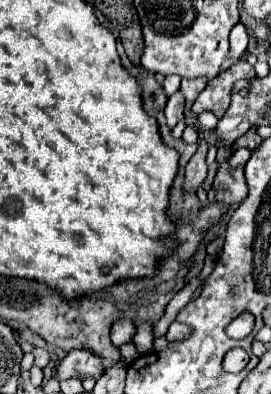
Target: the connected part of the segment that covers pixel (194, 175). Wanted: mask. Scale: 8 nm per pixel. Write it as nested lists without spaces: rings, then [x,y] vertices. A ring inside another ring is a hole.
[[[200,138],[196,154],[190,158],[190,162],[186,166],[186,180],[184,180],[186,192],[196,192],[196,188],[206,178],[206,150],[208,150],[208,142],[204,138]]]

